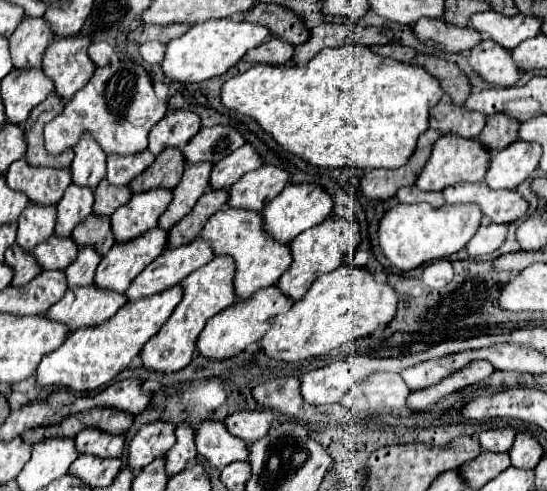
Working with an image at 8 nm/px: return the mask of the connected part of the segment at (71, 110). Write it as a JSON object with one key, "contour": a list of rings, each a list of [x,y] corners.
{"contour":[[[120,61],[118,69],[106,65],[94,71],[92,79],[66,103],[62,115],[58,115],[54,121],[50,121],[44,127],[44,139],[46,139],[46,151],[50,155],[60,155],[66,149],[72,149],[78,139],[82,139],[84,133],[90,133],[90,137],[102,147],[106,155],[138,155],[148,149],[148,131],[166,115],[168,107],[164,101],[158,103],[154,95],[154,87],[150,83],[148,73],[144,67],[140,67],[134,61]]]}

